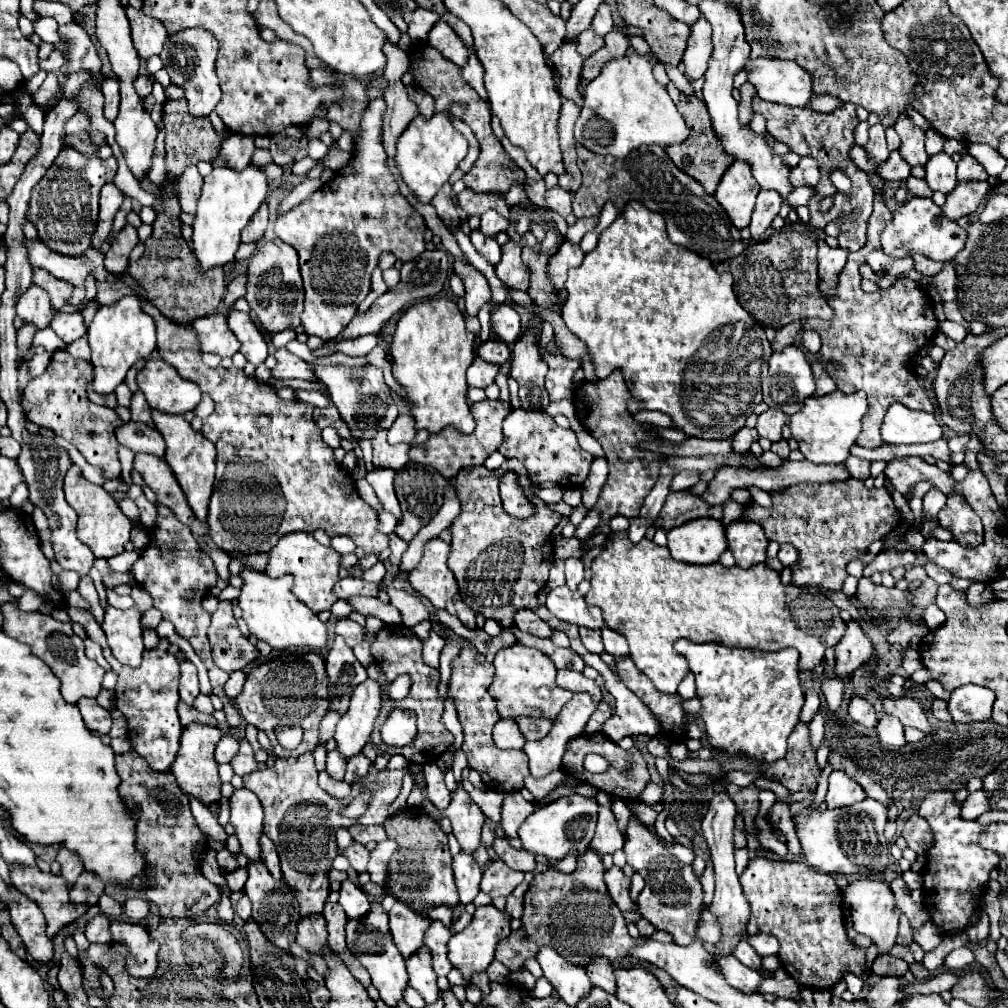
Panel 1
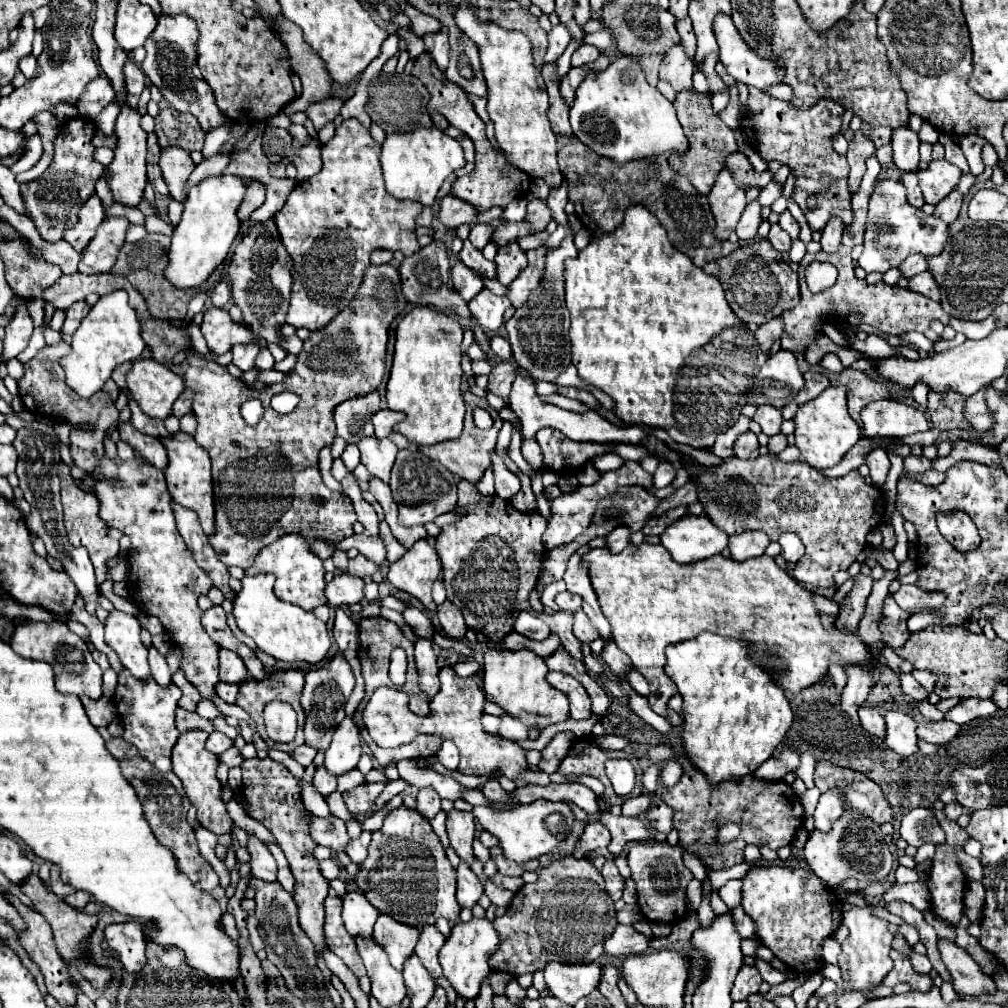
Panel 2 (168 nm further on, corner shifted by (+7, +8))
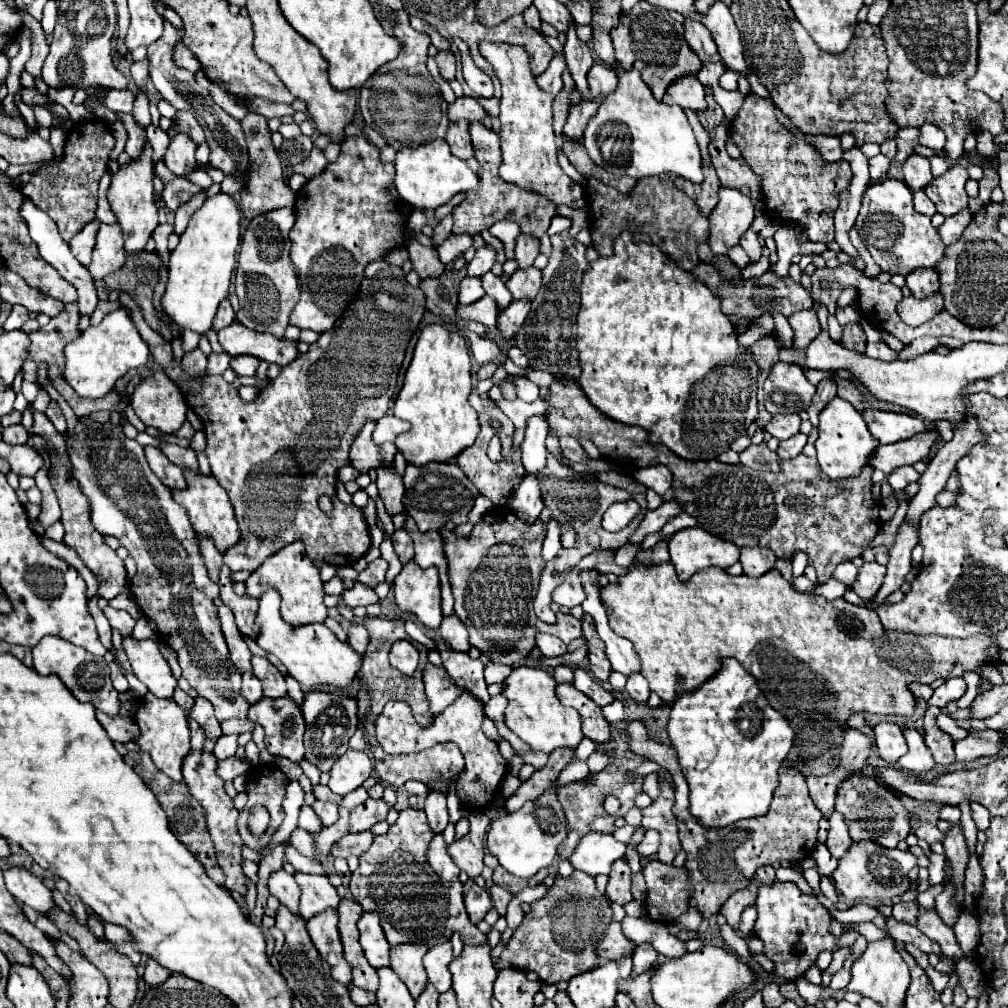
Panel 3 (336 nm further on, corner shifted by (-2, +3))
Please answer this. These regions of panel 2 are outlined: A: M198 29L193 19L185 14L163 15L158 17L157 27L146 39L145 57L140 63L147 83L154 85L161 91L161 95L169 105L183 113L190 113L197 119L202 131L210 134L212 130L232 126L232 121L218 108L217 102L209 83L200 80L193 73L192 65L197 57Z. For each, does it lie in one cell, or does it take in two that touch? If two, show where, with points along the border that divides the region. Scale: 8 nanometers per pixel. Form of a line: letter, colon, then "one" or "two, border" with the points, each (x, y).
A: one

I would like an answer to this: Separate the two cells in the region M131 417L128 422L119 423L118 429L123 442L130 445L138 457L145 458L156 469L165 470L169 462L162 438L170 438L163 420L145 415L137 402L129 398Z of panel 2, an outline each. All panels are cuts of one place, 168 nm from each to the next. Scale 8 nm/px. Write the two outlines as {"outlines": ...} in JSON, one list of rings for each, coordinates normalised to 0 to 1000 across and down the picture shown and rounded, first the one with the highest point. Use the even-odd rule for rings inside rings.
{"outlines":[[[[128,395],[127,403],[130,409],[130,414],[127,420],[136,428],[148,432],[149,434],[155,434],[161,437],[161,435],[169,435],[168,428],[164,425],[162,417],[154,416],[144,412],[143,408],[140,408],[136,399],[131,395]]],[[[120,419],[116,423],[119,436],[129,441],[137,453],[144,454],[155,465],[164,466],[168,455],[161,437],[136,428],[127,419]]]]}

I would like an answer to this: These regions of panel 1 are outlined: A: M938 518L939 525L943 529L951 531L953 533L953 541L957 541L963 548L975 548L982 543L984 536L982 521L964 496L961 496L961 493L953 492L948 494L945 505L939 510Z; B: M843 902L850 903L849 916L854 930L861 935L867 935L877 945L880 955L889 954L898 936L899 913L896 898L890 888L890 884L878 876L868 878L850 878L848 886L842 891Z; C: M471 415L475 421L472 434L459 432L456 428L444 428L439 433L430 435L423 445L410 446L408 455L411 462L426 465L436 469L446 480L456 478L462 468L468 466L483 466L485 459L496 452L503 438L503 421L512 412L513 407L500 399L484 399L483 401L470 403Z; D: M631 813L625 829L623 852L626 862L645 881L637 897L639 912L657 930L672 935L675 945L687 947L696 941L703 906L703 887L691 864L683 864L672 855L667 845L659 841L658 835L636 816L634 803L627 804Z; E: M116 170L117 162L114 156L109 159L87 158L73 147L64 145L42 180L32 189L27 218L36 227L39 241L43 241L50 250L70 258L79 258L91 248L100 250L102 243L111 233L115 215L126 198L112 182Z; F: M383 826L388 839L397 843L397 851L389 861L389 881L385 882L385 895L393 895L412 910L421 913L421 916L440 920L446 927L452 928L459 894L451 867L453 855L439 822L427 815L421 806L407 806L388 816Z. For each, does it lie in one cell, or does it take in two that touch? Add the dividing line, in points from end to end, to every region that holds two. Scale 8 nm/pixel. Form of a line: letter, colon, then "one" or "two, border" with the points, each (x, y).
A: one
B: one
C: one
D: one
E: two, border (111, 182), (108, 182), (99, 191), (98, 214), (95, 232), (90, 242), (91, 247)
F: two, border (454, 907), (448, 904), (436, 904), (428, 907), (424, 911), (426, 914)

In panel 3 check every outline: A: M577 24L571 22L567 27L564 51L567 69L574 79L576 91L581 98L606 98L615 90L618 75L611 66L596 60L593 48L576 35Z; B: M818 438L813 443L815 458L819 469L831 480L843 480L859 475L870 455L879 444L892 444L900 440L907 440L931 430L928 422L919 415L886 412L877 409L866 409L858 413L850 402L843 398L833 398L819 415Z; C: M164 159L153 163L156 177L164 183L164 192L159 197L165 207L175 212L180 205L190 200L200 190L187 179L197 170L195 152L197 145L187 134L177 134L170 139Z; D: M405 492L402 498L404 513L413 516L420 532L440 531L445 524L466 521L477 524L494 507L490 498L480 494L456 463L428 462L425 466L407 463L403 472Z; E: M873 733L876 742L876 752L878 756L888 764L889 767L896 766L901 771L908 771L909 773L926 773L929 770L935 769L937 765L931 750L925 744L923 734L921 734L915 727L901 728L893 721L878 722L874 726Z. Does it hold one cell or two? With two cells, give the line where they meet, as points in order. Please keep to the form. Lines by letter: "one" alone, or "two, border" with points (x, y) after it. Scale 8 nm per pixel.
A: two, border (596, 60), (586, 74), (587, 86), (593, 96)
B: two, border (861, 413), (860, 415), (869, 433), (879, 443)
C: two, border (163, 160), (163, 164), (172, 173), (186, 178)
D: two, border (479, 493), (467, 514), (467, 520)
E: two, border (903, 728), (902, 735), (906, 744), (906, 750), (897, 760), (896, 765)

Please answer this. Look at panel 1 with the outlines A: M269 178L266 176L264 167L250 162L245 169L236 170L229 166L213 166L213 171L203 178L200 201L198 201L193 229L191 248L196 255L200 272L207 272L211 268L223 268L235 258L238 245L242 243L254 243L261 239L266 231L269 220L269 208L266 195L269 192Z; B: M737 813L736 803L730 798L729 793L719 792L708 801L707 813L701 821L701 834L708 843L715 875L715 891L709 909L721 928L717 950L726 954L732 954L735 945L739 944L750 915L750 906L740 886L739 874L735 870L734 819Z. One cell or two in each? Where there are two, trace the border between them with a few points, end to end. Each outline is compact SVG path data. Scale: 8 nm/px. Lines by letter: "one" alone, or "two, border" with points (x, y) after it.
A: two, border (265, 202), (243, 227), (239, 236), (241, 241)
B: one

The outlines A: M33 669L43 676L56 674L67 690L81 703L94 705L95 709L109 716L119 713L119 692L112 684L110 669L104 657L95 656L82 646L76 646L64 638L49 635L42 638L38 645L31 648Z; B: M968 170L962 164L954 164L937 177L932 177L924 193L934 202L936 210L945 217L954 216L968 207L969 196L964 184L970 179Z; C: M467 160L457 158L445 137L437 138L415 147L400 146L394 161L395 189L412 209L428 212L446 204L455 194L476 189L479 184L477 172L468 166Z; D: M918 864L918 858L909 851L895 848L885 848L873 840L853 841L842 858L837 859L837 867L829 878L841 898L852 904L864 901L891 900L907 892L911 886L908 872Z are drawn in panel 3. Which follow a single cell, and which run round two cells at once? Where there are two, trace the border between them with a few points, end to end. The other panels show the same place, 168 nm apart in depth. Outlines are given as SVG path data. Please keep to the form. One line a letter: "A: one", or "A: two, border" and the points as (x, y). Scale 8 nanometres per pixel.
A: one
B: one
C: one
D: one

